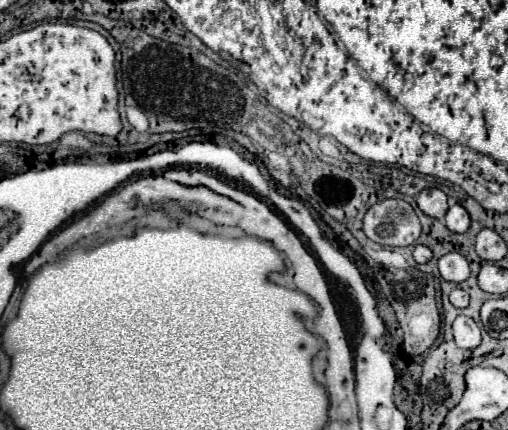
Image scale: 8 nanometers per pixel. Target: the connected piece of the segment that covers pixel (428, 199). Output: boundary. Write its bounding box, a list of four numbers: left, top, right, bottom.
[416,188,448,218]

